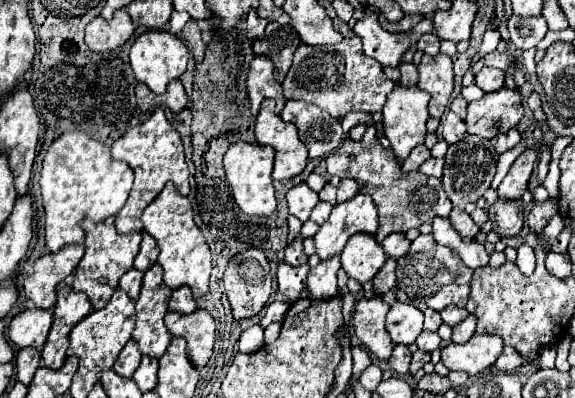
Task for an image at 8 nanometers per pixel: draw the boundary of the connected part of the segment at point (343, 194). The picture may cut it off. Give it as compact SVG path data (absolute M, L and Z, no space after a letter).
M342 178L338 184L338 202L346 202L358 194L358 184L352 178Z

